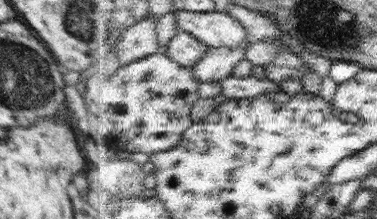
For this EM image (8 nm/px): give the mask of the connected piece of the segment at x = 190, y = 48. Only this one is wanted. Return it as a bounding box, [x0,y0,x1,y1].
[167,30,210,67]

